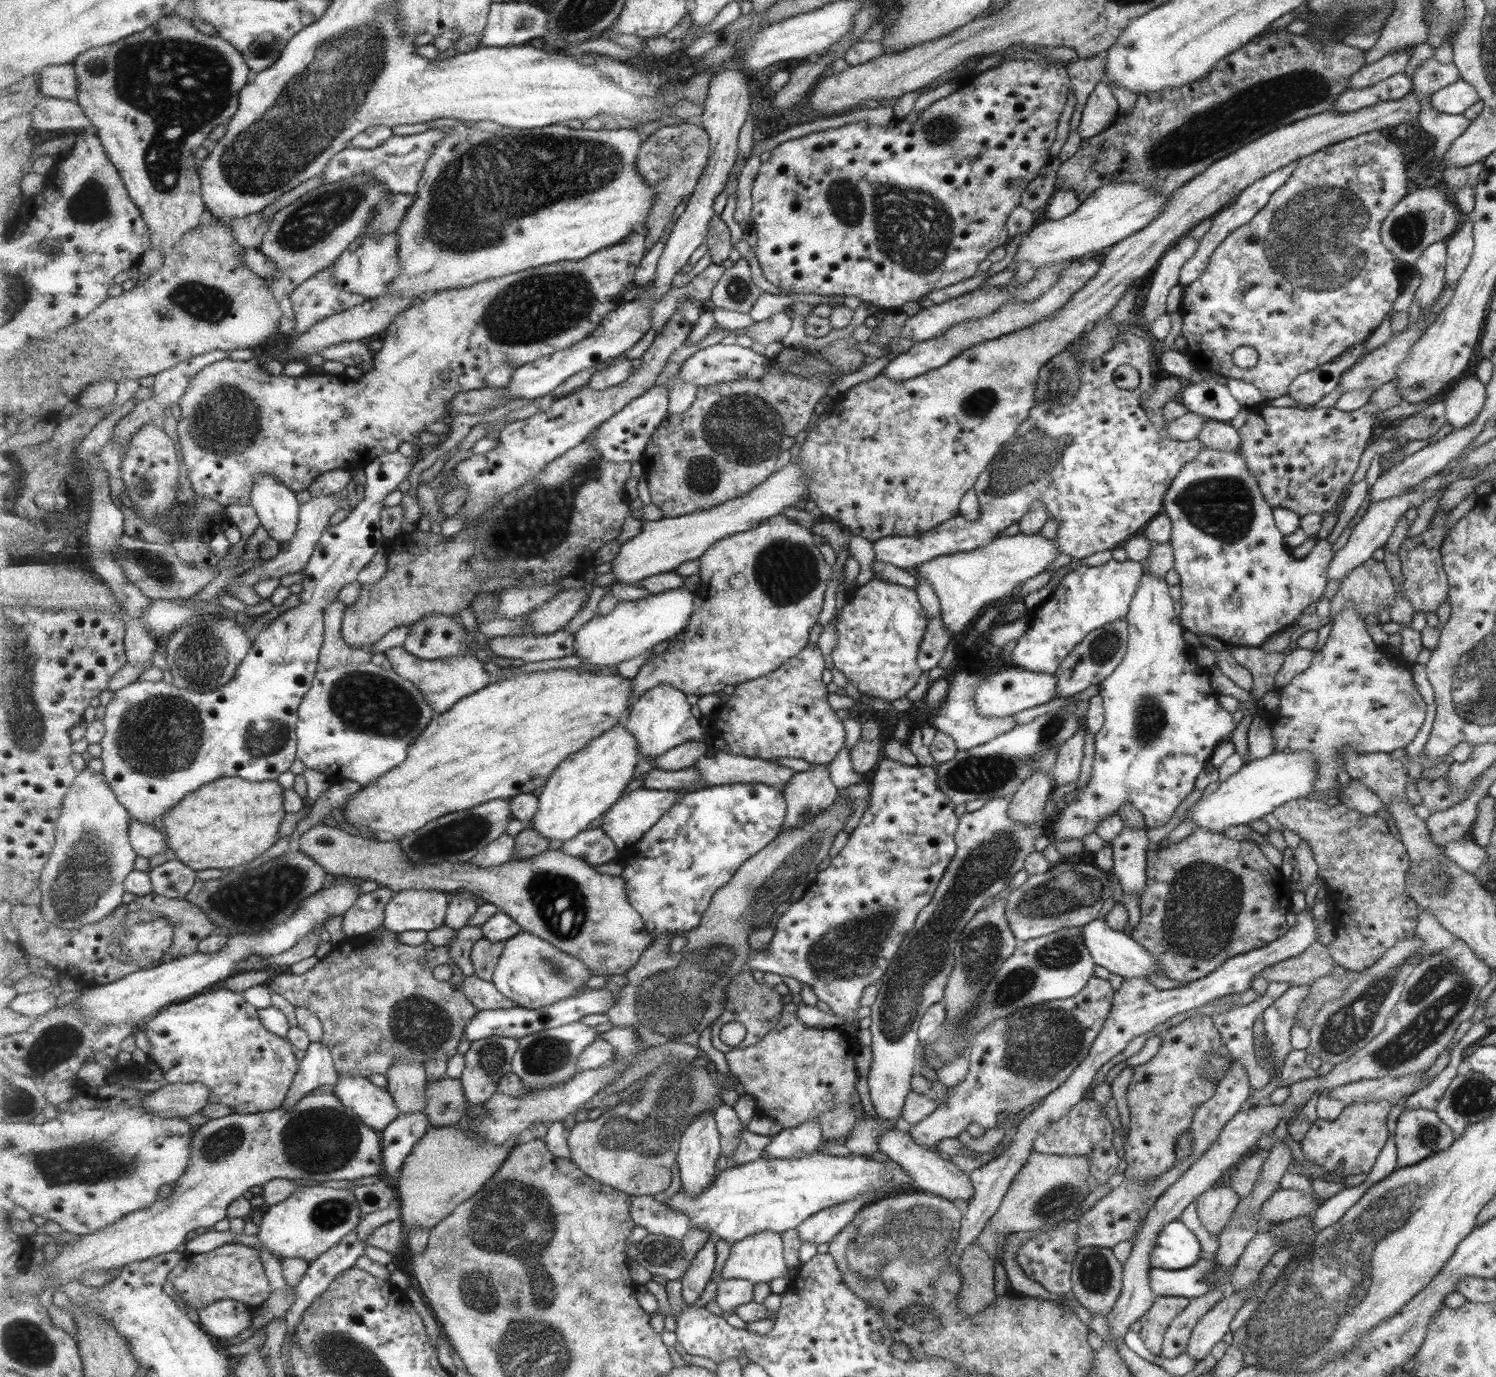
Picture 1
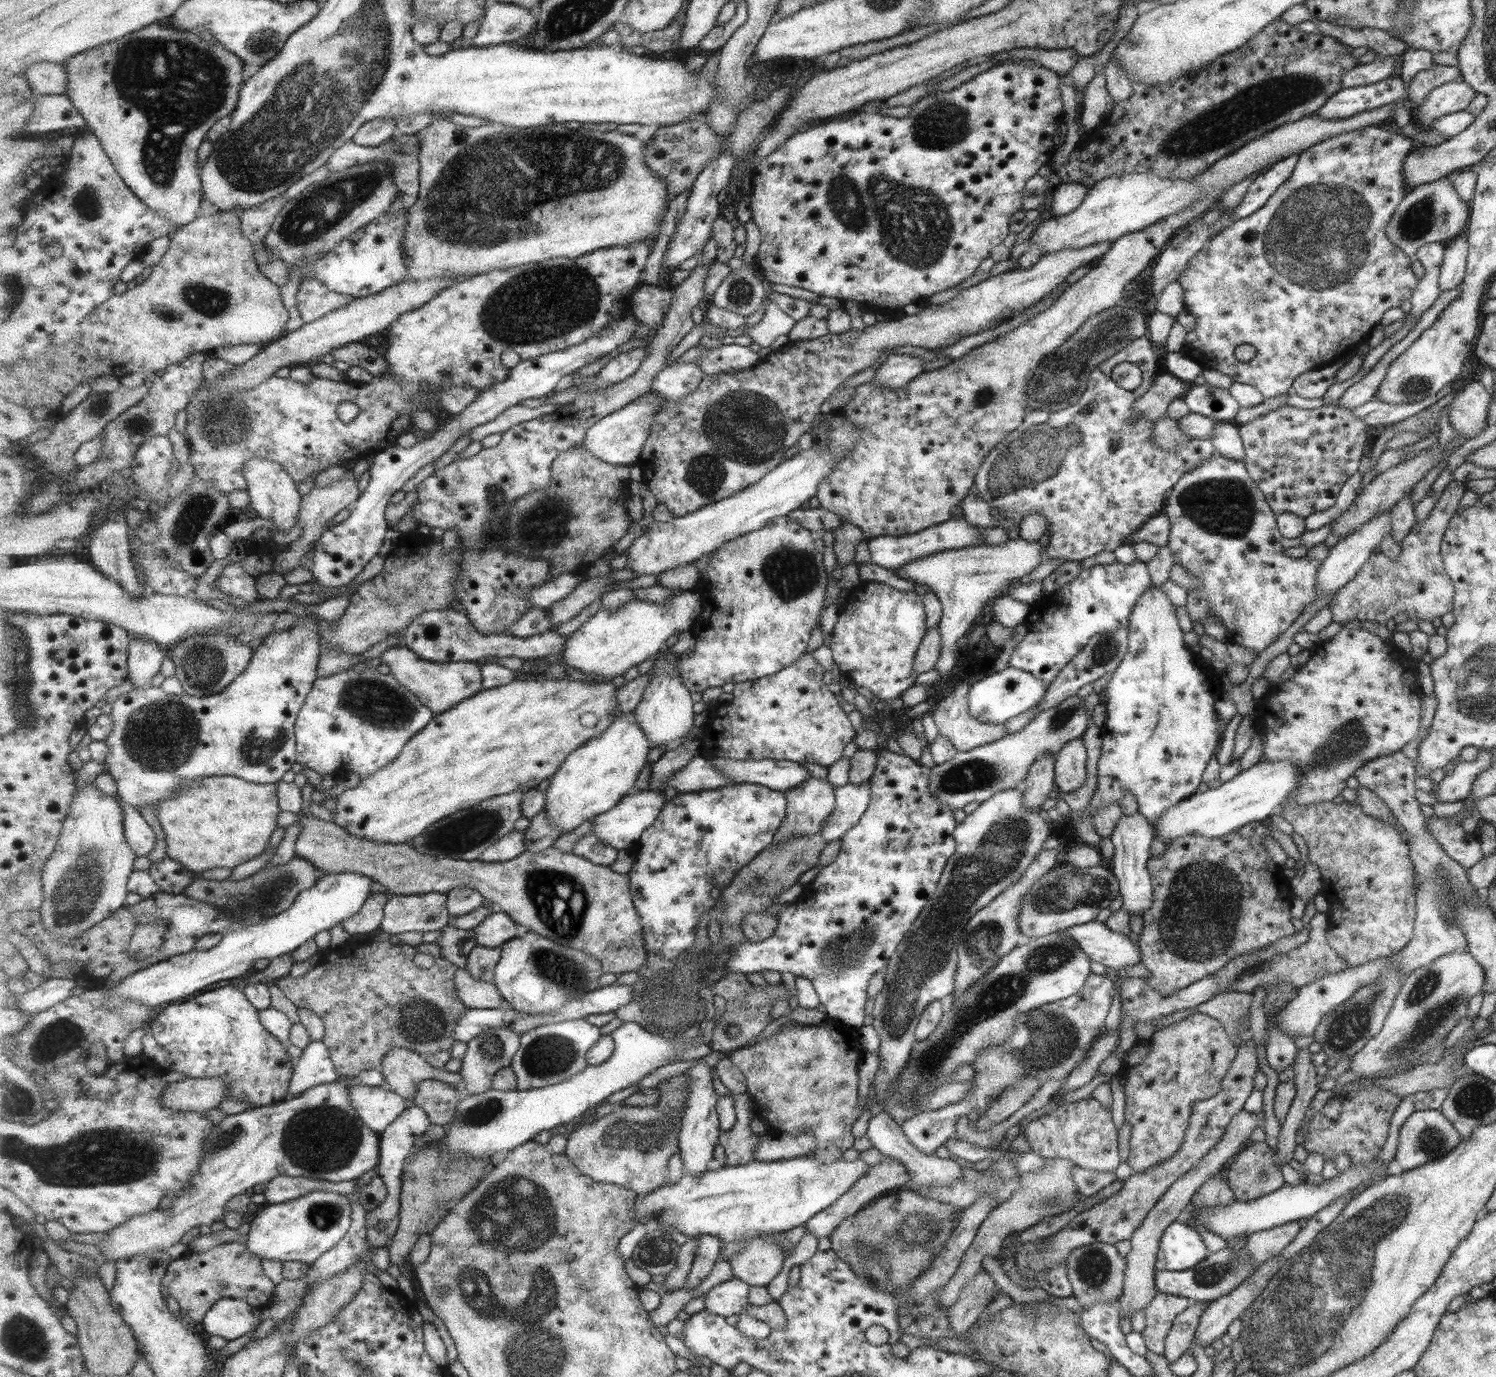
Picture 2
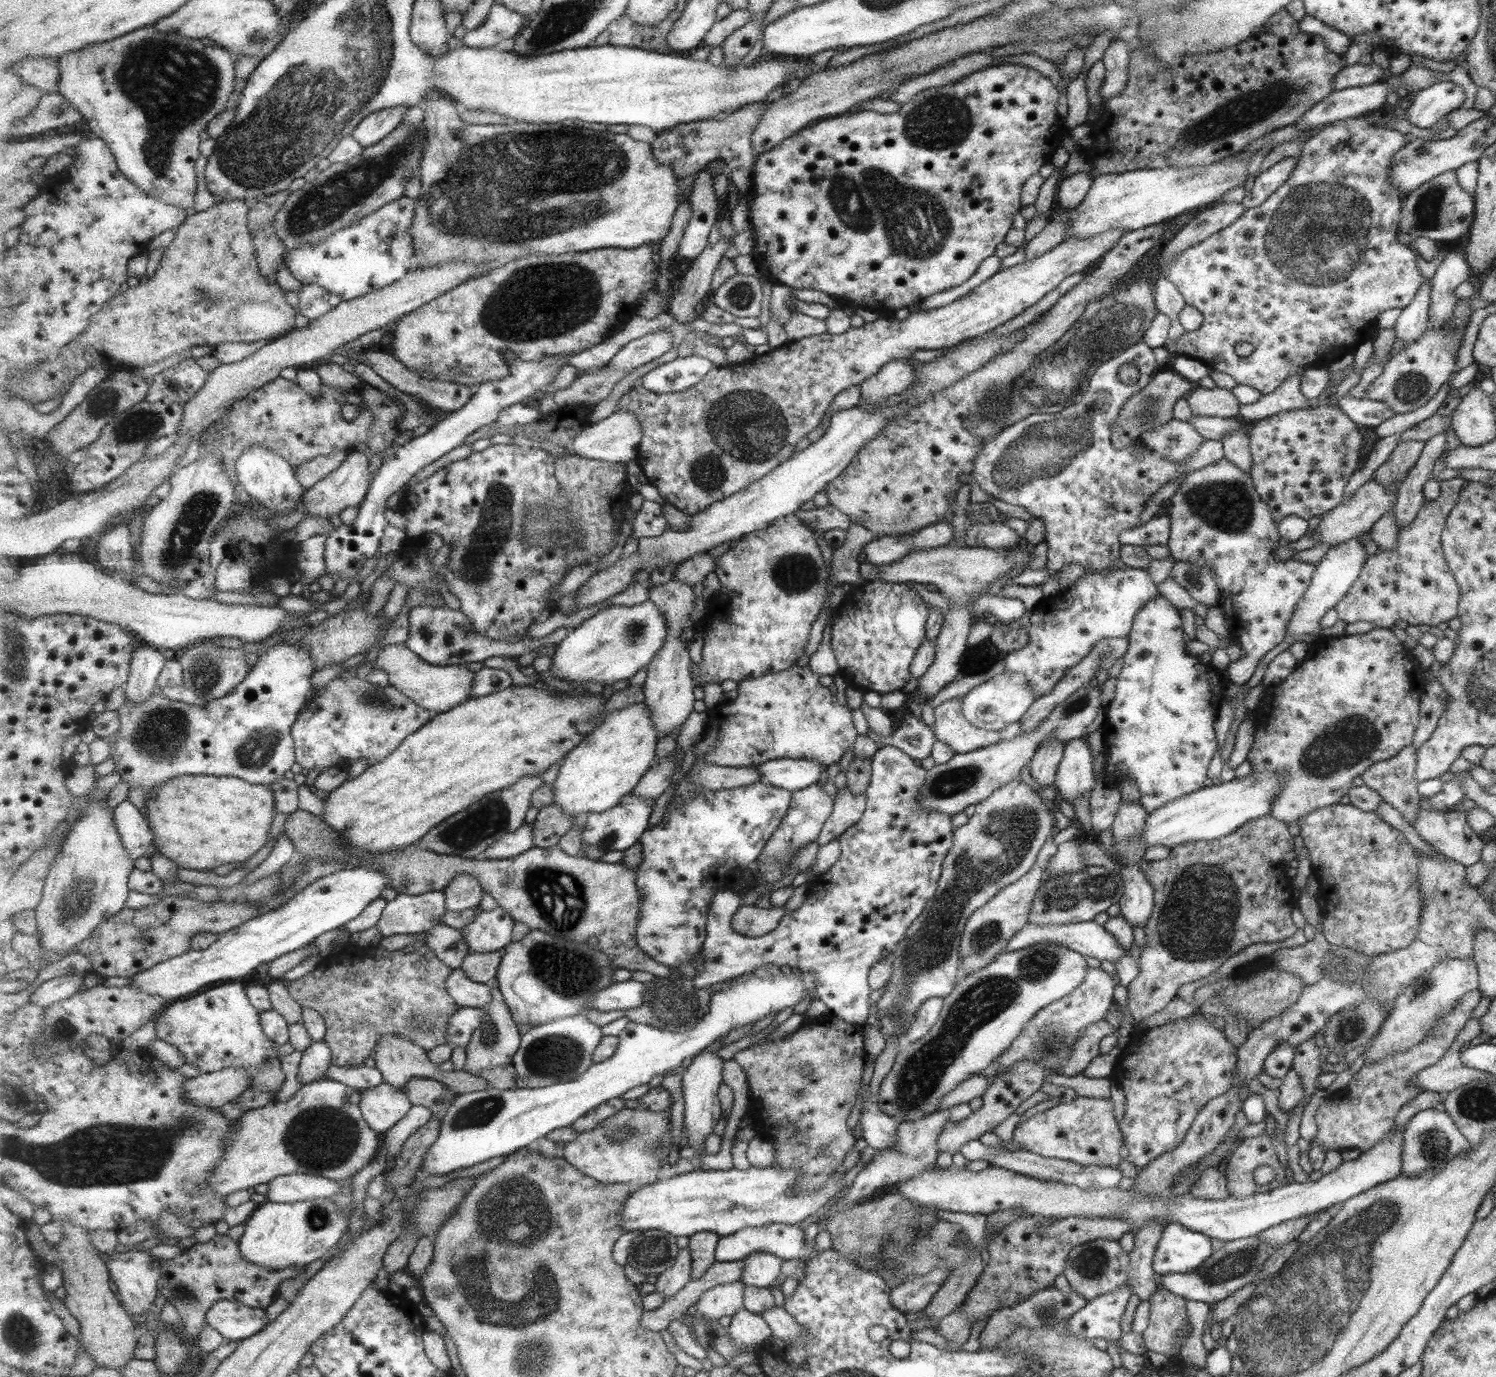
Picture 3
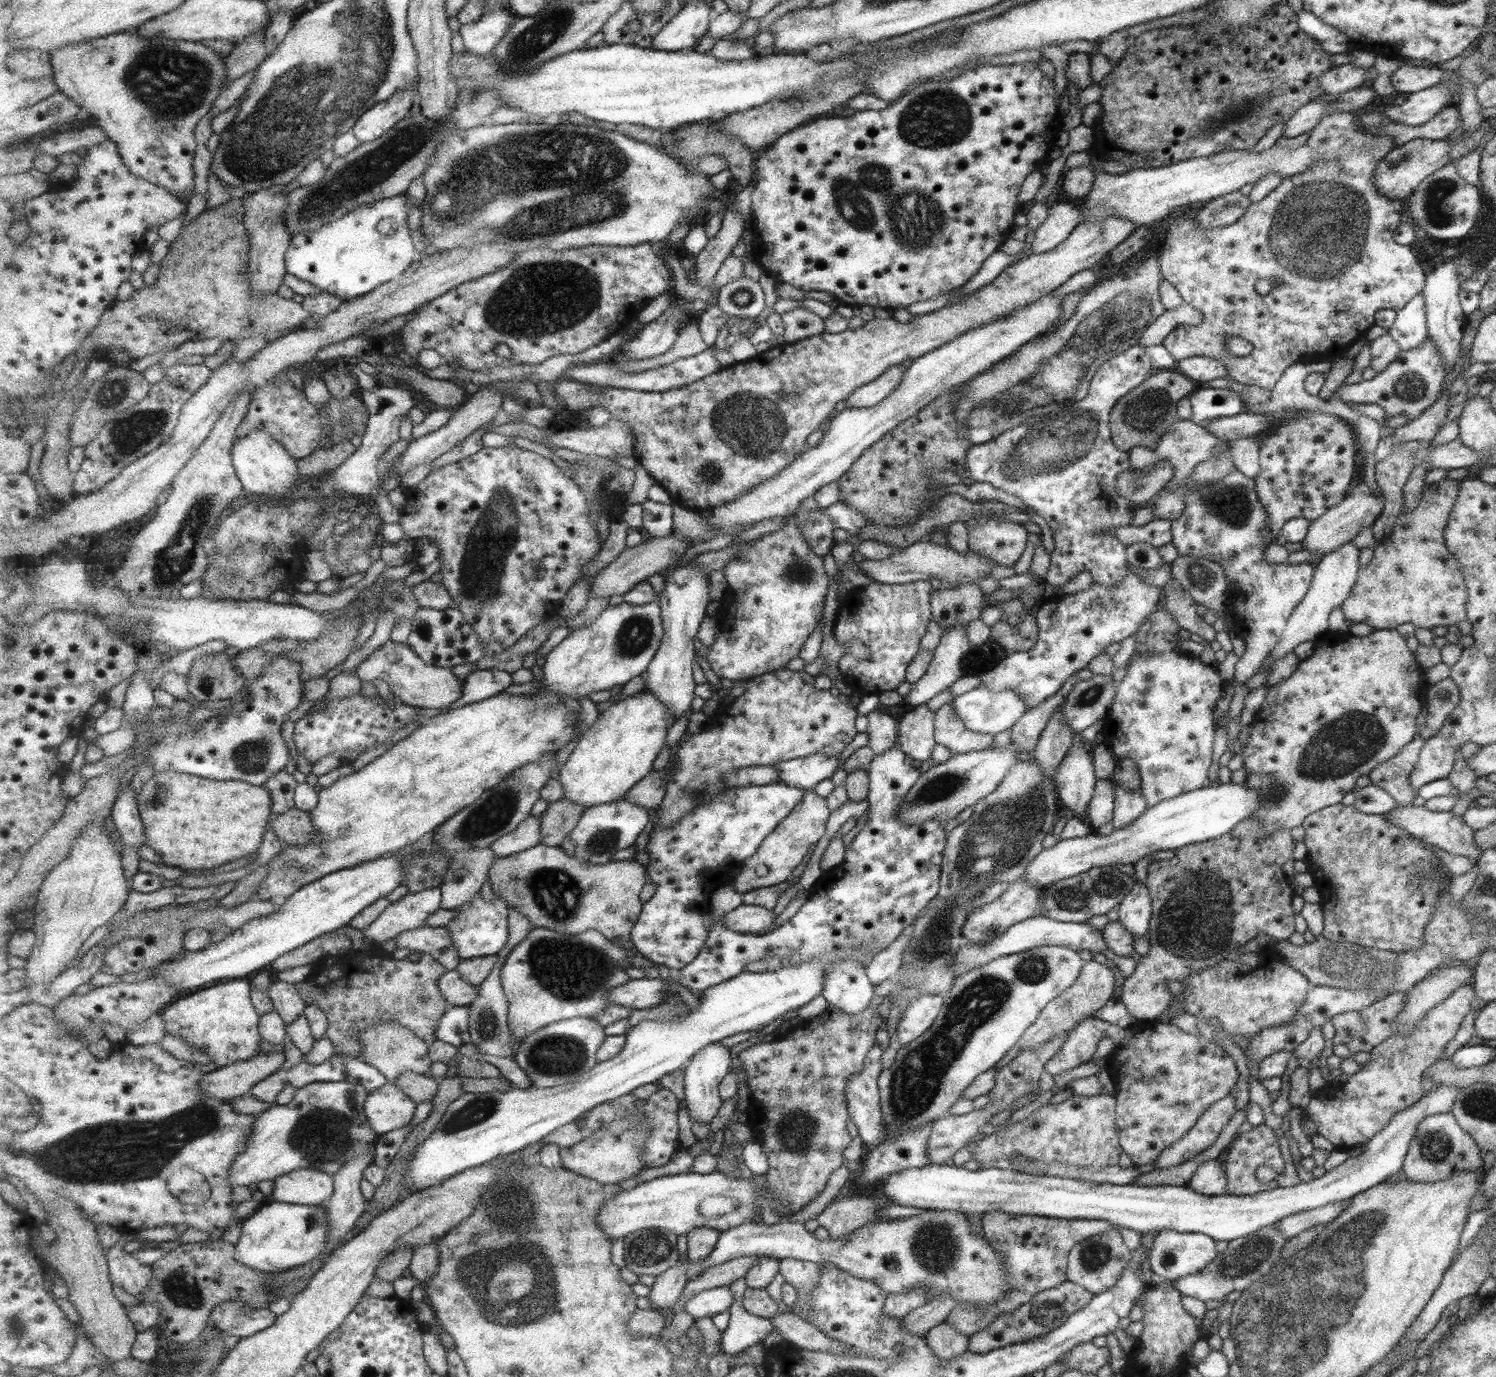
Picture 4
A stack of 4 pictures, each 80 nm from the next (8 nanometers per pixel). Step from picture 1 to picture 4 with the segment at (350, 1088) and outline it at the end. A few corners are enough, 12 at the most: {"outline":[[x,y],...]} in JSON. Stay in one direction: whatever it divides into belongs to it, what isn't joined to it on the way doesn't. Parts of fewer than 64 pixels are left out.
{"outline":[[387,1082],[365,1113],[381,1136],[412,1124],[417,1106]]}

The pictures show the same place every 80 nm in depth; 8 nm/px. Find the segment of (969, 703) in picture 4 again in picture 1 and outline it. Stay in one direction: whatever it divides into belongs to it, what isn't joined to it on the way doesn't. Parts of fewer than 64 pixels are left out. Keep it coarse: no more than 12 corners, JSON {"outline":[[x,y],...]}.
{"outline":[[1010,667],[975,690],[983,718],[1056,697],[1053,674]]}

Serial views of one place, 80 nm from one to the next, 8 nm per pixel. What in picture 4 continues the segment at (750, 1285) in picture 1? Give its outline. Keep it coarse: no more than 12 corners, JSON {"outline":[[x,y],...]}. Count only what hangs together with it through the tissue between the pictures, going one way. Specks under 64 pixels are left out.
{"outline":[[729,1285],[704,1290],[684,1310],[693,1318],[729,1312],[735,1294]]}

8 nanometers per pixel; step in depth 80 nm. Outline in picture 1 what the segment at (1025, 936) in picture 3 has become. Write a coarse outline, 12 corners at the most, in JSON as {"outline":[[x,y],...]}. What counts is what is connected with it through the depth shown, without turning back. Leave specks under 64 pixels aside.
{"outline":[[1103,918],[1082,927],[1097,966],[1121,978],[1158,974],[1158,960]]}

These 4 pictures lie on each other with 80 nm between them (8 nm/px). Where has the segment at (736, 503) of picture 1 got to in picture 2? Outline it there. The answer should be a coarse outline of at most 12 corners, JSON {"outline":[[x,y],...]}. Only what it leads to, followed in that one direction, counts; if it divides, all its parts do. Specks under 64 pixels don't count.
{"outline":[[839,412],[826,446],[798,451],[743,492],[626,550],[661,574],[793,515],[860,435]]}

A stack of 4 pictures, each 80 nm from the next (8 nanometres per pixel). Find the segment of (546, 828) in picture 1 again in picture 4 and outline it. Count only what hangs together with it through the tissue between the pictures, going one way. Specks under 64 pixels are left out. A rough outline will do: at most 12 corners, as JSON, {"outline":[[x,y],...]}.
{"outline":[[614,703],[559,772],[564,798],[611,804],[653,771],[669,711]]}

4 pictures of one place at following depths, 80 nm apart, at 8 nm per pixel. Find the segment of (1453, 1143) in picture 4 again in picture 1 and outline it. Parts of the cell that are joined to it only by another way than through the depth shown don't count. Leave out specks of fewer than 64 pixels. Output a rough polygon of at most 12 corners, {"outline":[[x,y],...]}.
{"outline":[[1435,1111],[1397,1117],[1397,1168],[1448,1149],[1456,1137]]}

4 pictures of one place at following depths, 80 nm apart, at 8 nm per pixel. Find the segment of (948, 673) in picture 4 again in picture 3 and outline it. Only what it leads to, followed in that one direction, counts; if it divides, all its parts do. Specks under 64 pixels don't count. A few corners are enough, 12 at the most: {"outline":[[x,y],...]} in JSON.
{"outline":[[945,545],[876,566],[877,581],[933,584],[949,605],[933,665],[913,691],[932,698],[959,672],[975,620],[967,603],[1030,550]]}

